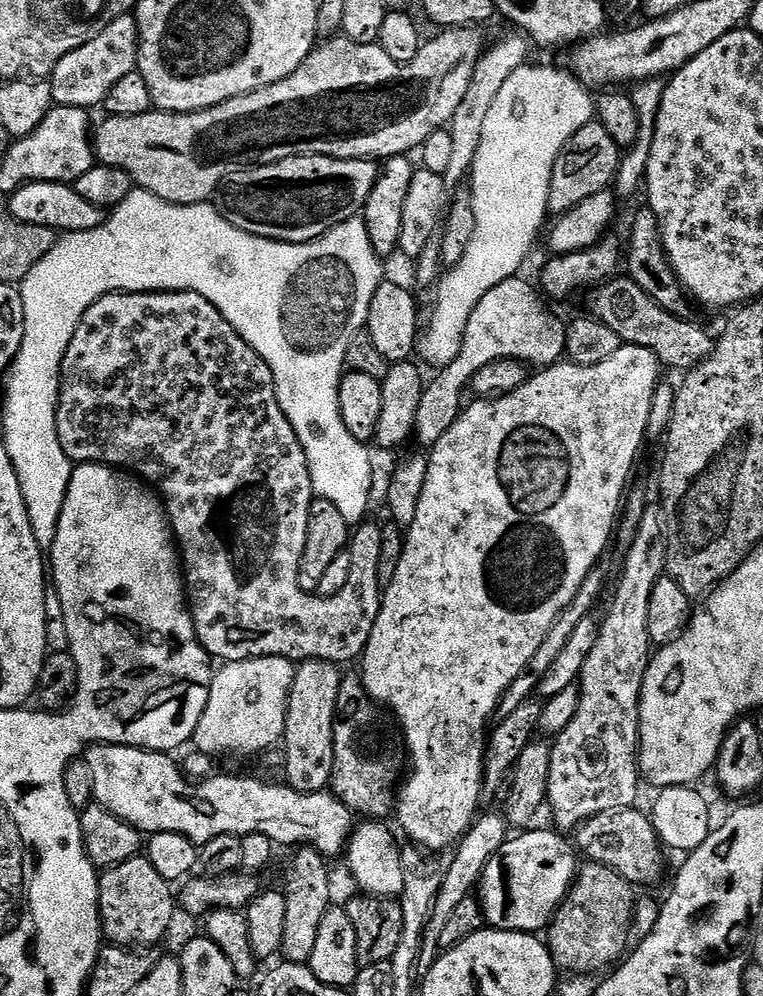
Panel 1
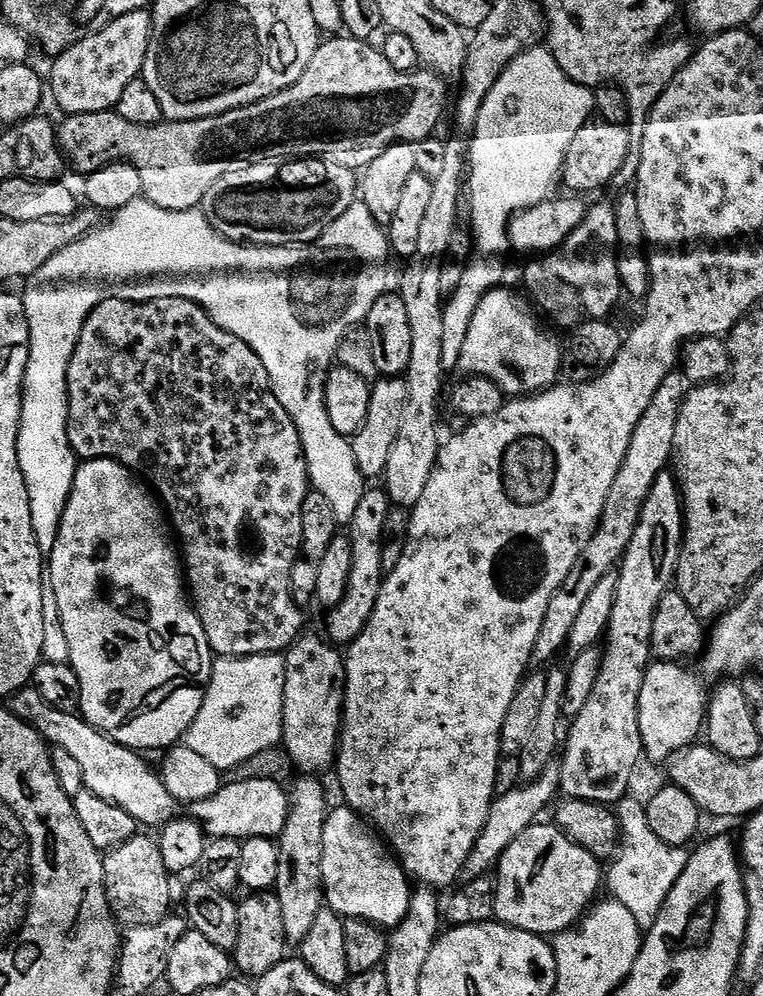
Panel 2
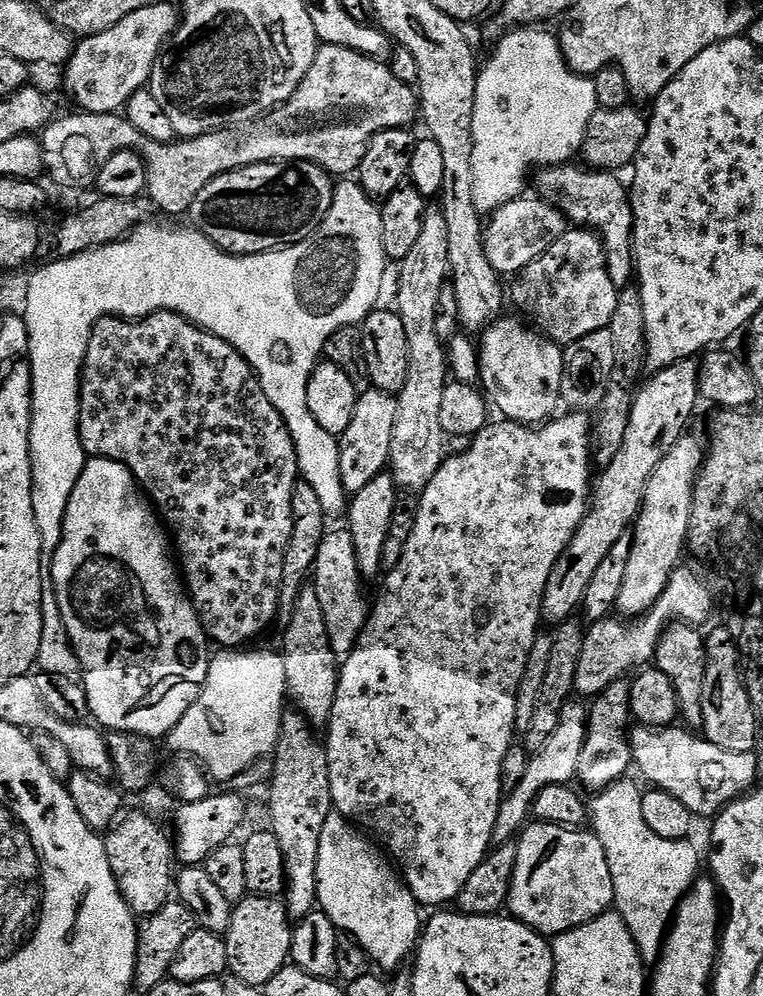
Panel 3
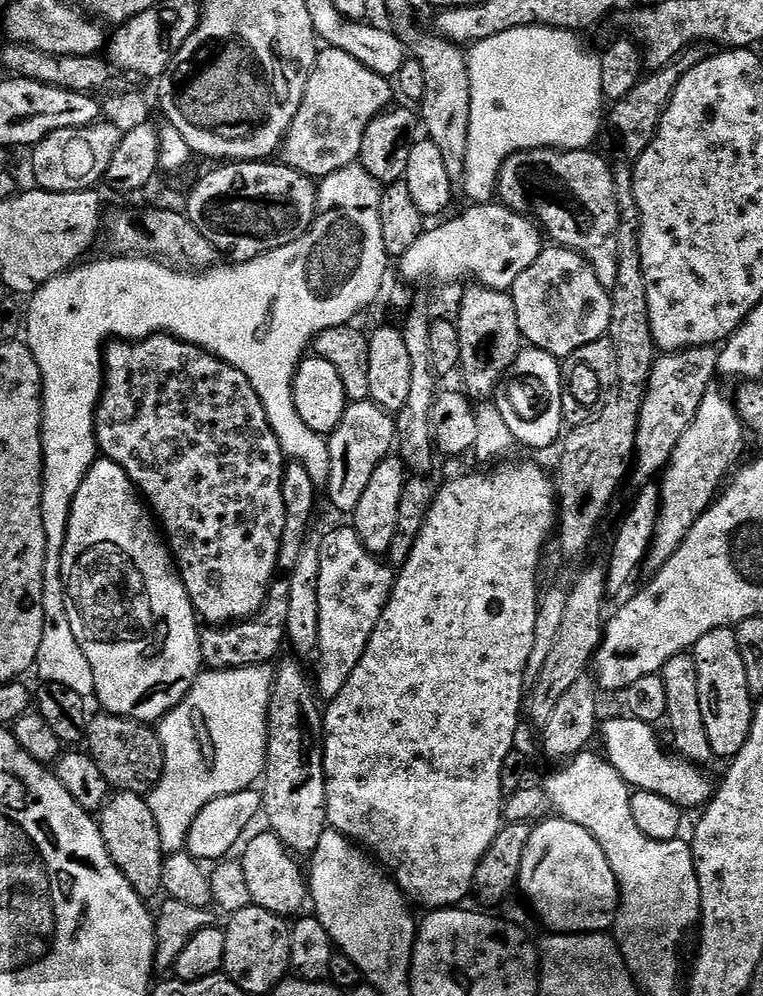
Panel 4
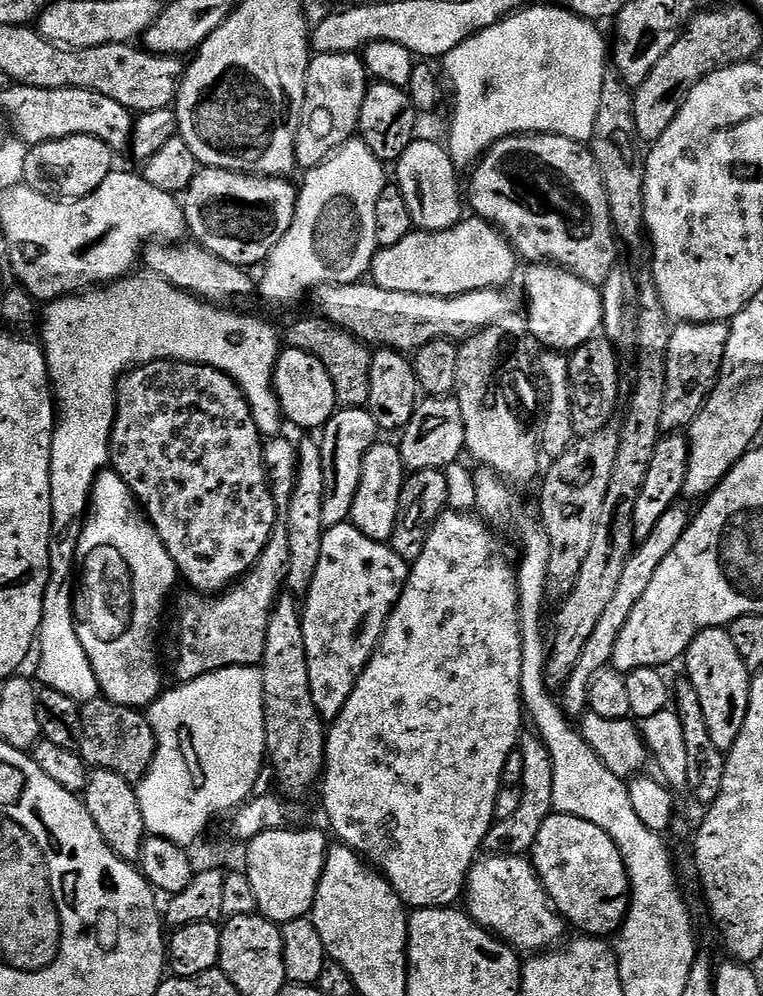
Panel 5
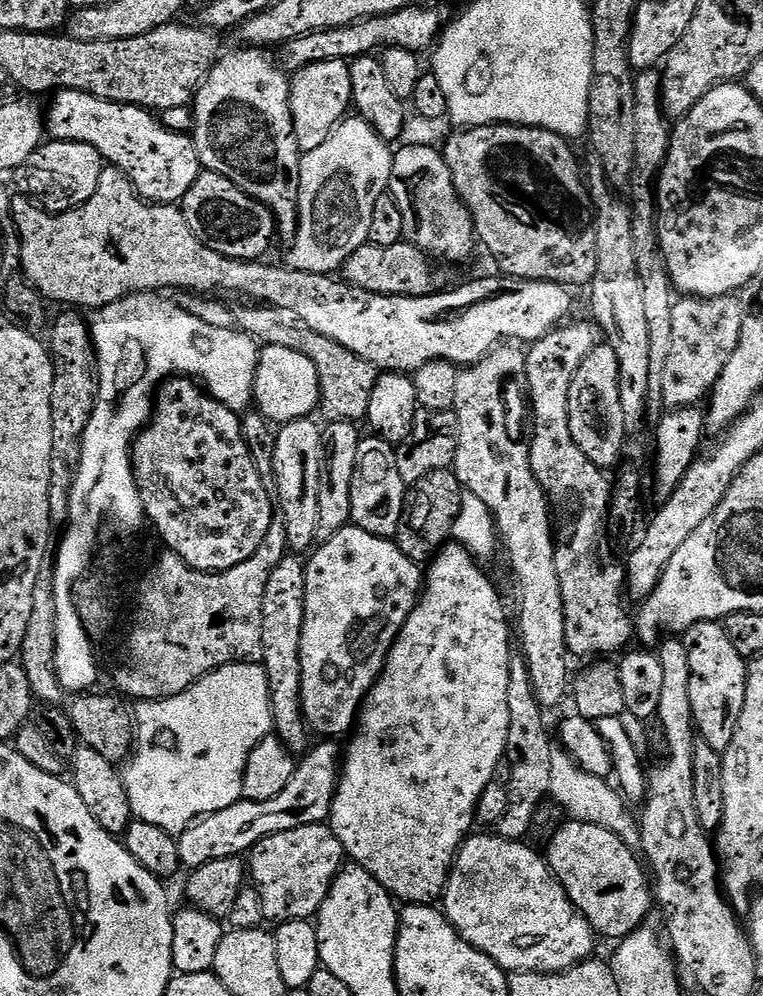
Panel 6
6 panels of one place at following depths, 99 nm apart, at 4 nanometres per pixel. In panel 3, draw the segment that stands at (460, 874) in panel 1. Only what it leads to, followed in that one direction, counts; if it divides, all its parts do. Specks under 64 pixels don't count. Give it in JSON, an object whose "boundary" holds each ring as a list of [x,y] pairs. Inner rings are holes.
{"boundary":[[[573,698],[562,706],[560,721],[558,727],[554,729],[554,734],[550,734],[550,738],[546,738],[546,746],[542,746],[542,750],[538,750],[531,757],[532,761],[525,766],[520,781],[512,788],[512,793],[509,796],[507,793],[501,799],[498,822],[494,822],[493,845],[506,844],[513,838],[519,837],[532,816],[534,798],[538,798],[542,790],[555,784],[568,786],[576,780],[578,762],[582,759],[582,746],[586,746],[589,711],[589,705],[580,698]]]}

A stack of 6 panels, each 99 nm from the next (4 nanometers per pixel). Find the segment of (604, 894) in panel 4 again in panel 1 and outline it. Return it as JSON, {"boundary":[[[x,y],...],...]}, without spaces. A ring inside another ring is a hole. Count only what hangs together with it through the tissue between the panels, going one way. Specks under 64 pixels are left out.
{"boundary":[[[524,830],[504,841],[498,854],[486,862],[486,870],[478,885],[478,899],[484,911],[484,922],[489,929],[502,932],[530,932],[540,934],[552,923],[552,915],[560,908],[560,903],[568,896],[572,881],[578,871],[578,856],[559,831],[536,832]]]}

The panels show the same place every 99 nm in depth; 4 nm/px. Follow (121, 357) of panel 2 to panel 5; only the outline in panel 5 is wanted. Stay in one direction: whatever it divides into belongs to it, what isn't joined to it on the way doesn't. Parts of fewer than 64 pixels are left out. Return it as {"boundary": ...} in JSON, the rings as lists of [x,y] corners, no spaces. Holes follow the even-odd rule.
{"boundary":[[[155,360],[149,364],[140,364],[131,372],[124,373],[116,385],[116,421],[110,434],[108,447],[111,471],[117,472],[130,486],[139,507],[146,513],[149,522],[158,530],[158,538],[166,546],[170,558],[174,558],[176,571],[188,583],[189,589],[201,594],[219,594],[232,587],[240,577],[245,576],[258,562],[262,550],[276,524],[278,513],[268,482],[268,471],[264,468],[264,446],[258,426],[250,414],[250,406],[242,390],[226,375],[208,364],[191,364],[188,360]]]}

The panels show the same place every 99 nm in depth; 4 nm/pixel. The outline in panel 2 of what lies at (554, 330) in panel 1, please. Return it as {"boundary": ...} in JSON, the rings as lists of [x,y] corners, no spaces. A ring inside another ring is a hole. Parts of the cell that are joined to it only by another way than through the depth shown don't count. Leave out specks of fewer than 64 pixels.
{"boundary":[[[497,286],[478,302],[466,342],[462,345],[459,371],[464,376],[485,376],[496,383],[505,397],[519,398],[543,392],[561,379],[564,353],[561,341],[551,340],[548,332],[536,321],[523,295]]]}

